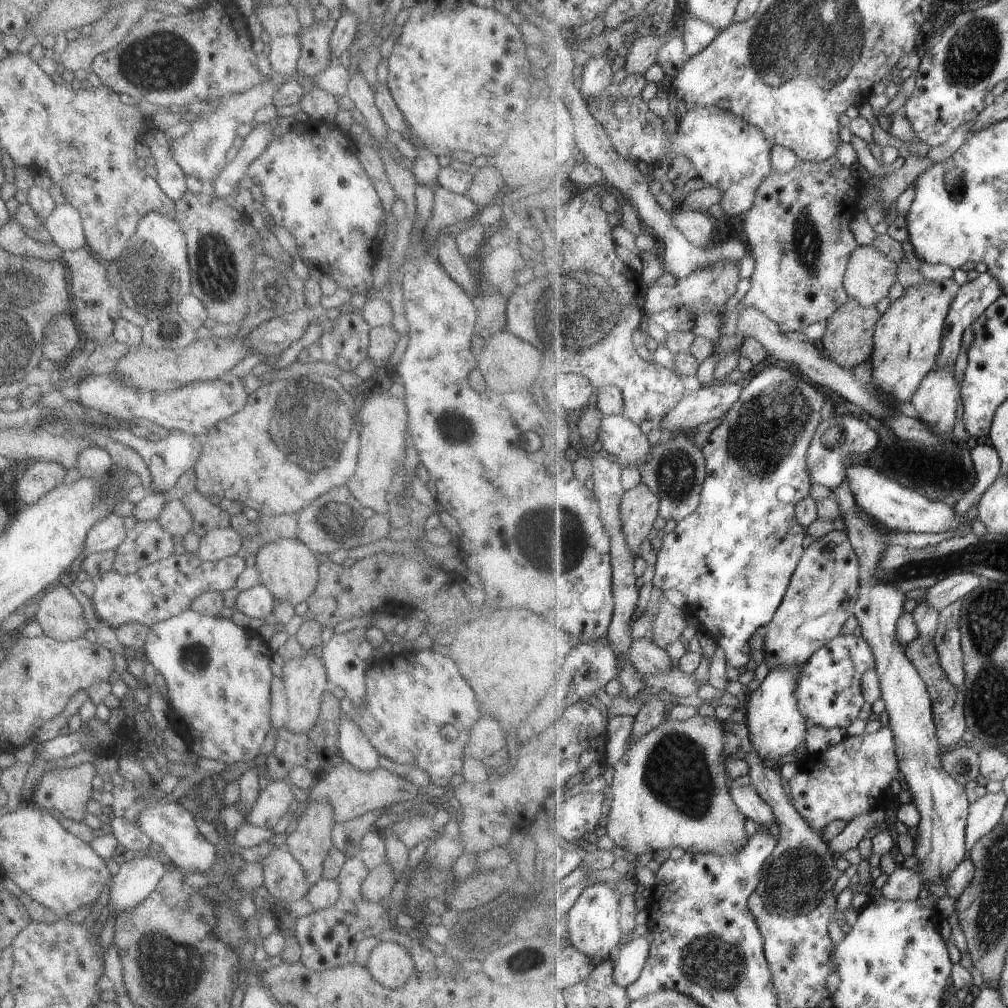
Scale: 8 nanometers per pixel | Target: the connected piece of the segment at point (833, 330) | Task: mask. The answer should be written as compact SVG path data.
M850 299L827 320L822 344L828 352L828 358L844 369L853 370L858 364L869 360L874 347L874 332L880 322L879 310L875 306L865 307L859 301Z

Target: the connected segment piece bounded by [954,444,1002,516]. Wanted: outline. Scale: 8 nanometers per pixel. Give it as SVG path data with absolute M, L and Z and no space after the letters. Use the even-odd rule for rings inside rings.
M978 444L971 449L972 462L978 474L976 485L955 506L958 514L965 516L971 507L981 500L981 496L987 492L998 478L1002 458L999 451L993 445Z

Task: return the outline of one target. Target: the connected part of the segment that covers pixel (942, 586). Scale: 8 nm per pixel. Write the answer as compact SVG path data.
M973 573L949 575L927 590L922 602L941 612L950 604L963 598L983 584L983 578Z

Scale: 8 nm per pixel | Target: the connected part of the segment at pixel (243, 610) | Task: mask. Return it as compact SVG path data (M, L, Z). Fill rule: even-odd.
M255 585L242 590L229 602L234 612L249 618L268 618L273 608L273 596L263 585Z

